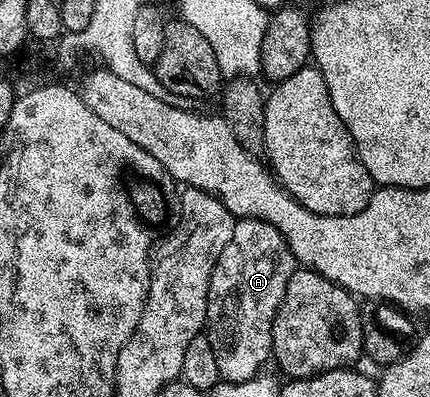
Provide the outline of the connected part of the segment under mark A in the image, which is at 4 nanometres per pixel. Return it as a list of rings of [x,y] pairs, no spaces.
[[[238,219],[231,242],[211,270],[204,331],[215,350],[221,380],[250,380],[270,363],[273,355],[273,323],[283,302],[287,282],[295,271],[295,261],[283,234],[265,220]]]

